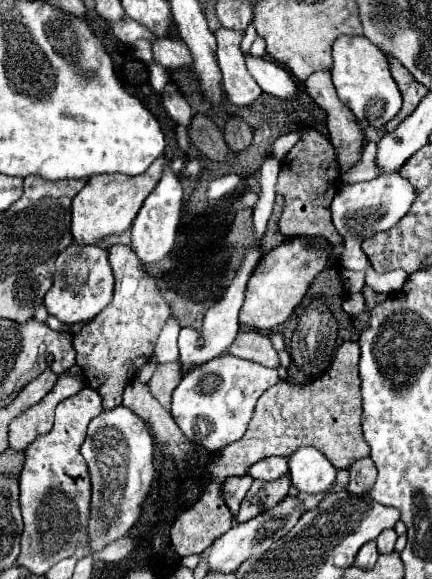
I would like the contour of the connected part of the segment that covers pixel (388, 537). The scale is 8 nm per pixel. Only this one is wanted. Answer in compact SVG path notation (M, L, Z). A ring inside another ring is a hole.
M384 530L380 534L380 538L376 538L376 544L378 544L378 552L380 554L388 554L394 550L394 544L396 544L396 538L398 534L394 530Z

